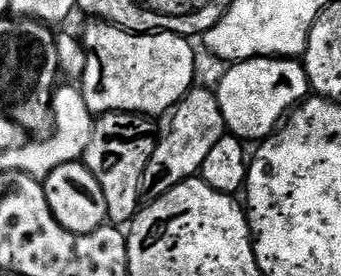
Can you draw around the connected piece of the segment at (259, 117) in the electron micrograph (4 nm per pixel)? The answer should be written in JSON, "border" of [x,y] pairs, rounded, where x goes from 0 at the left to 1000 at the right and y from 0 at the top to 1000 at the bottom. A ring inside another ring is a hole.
{"border":[[[751,203],[745,217],[698,217],[674,228],[672,246],[648,275],[648,293],[630,308],[642,399],[660,431],[663,467],[710,514],[762,514],[801,489],[848,409],[909,344],[906,286],[894,264],[891,228],[871,210],[804,210],[795,203]]]}

